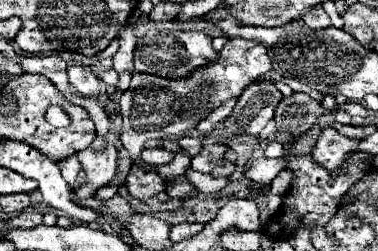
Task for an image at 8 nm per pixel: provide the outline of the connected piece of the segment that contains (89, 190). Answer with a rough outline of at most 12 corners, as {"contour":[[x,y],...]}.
{"contour":[[96,137],[76,155],[86,173],[78,197],[92,197],[116,173],[118,152]]}

